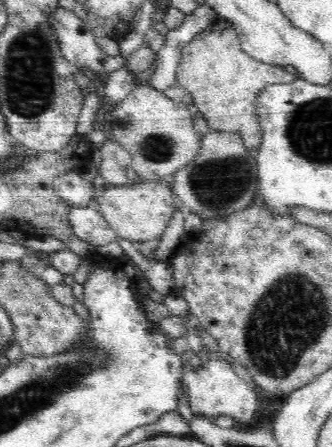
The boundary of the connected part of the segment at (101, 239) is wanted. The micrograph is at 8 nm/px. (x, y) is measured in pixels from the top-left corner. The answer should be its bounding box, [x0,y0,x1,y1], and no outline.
[69,205,118,246]

